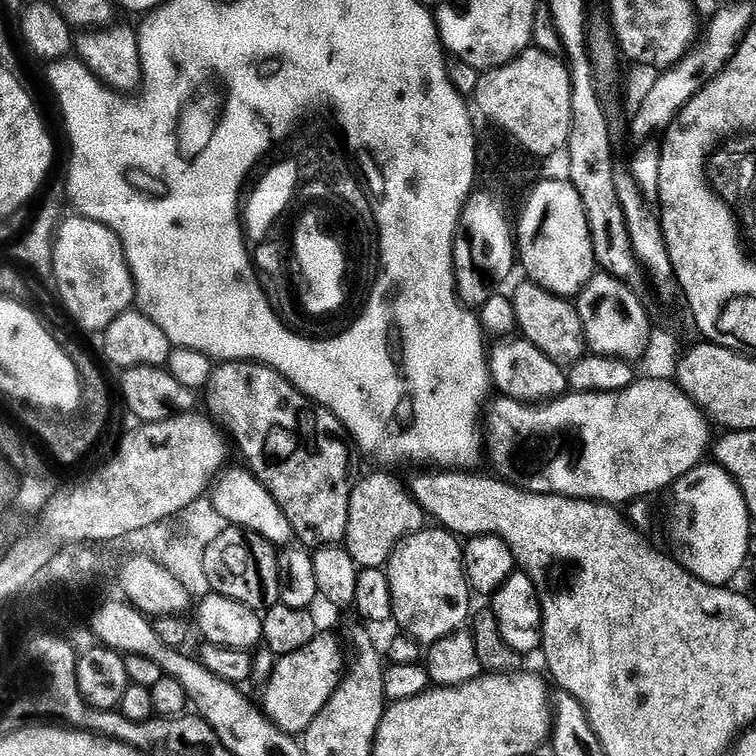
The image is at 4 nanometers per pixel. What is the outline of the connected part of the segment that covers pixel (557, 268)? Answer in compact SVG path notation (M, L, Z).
M569 179L543 186L533 183L530 190L532 193L520 212L520 225L518 222L514 228L519 263L532 271L529 273L536 283L559 296L575 297L598 268L582 198Z

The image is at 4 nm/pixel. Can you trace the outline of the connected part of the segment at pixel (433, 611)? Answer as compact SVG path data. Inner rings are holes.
M425 526L404 537L386 565L392 616L413 641L421 640L424 646L461 631L469 623L473 611L474 589L468 583L468 572L464 568L464 549L461 541L456 540L459 540L457 533L443 526Z

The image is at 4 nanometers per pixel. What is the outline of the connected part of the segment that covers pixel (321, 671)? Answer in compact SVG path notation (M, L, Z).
M318 634L306 646L283 653L275 667L267 673L262 711L283 731L304 734L314 718L327 704L336 685L340 683L346 666L346 656L340 653L340 644L332 636Z

